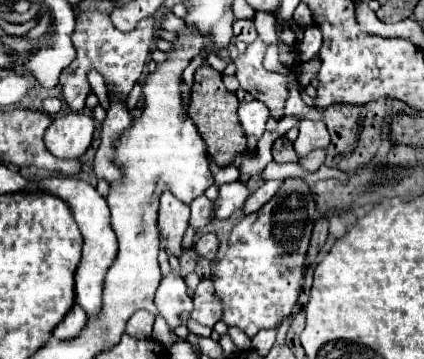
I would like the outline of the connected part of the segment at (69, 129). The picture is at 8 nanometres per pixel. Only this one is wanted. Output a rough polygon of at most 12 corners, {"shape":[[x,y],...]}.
{"shape":[[84,112],[60,114],[44,134],[56,158],[80,158],[94,134]]}

